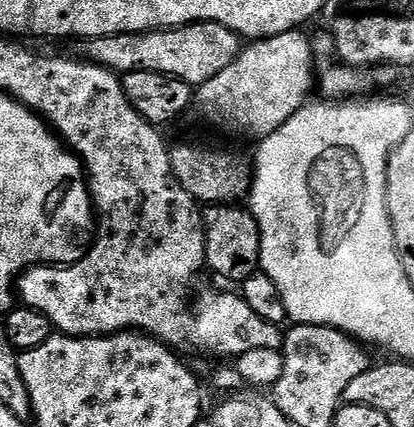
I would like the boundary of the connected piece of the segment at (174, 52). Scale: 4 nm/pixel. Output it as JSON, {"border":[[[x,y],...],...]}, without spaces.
{"border":[[[195,21],[192,25],[179,25],[177,29],[153,29],[150,33],[125,33],[92,37],[81,42],[81,56],[94,65],[102,65],[119,75],[132,71],[156,71],[184,79],[191,87],[208,83],[212,75],[220,75],[228,63],[237,59],[240,38],[228,27],[211,21]]]}

